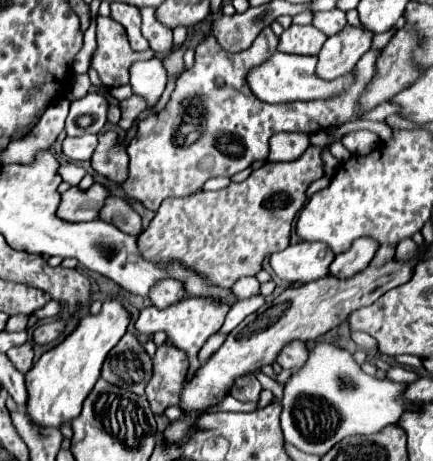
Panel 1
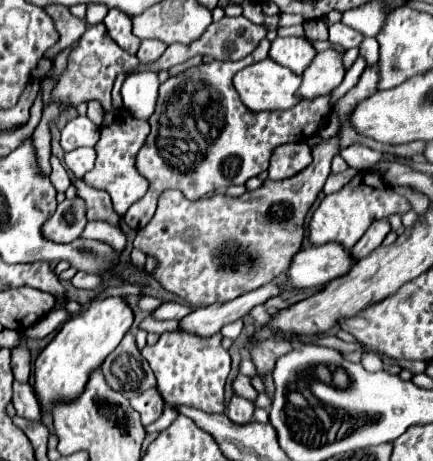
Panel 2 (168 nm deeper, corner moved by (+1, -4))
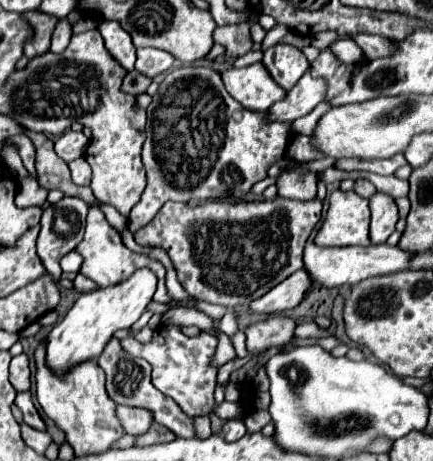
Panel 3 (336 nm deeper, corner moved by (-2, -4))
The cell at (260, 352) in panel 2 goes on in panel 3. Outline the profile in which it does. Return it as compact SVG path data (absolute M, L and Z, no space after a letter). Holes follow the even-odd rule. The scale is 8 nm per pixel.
M271 317L267 321L259 321L245 329L247 351L261 353L271 347L283 347L293 339L295 321L287 317Z

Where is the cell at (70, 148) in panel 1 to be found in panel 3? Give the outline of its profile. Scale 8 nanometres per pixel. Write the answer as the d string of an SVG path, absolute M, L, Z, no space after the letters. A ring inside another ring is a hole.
M83 157L71 161L69 169L71 169L71 177L73 177L73 181L77 185L89 185L89 181L91 181L91 167L89 167L89 163Z

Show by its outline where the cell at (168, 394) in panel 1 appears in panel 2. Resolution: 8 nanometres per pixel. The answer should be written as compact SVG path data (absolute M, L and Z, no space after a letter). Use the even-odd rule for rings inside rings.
M158 389L144 391L140 397L130 401L130 405L132 405L132 409L136 409L140 413L140 421L144 423L144 427L150 425L152 421L156 421L164 411L164 399L158 393Z

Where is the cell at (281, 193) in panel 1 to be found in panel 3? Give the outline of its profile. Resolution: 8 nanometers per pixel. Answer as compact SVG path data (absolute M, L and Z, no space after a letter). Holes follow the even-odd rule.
M277 195L269 201L207 201L203 205L187 205L187 203L173 203L167 201L155 219L143 229L135 233L135 241L139 245L157 245L163 247L179 275L179 283L195 301L217 303L223 307L243 307L251 303L251 299L259 299L271 287L279 285L287 275L293 275L303 267L303 247L309 239L313 227L321 219L323 203L319 197L309 201L297 201Z

